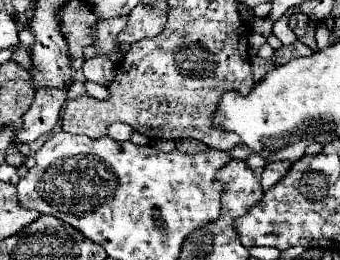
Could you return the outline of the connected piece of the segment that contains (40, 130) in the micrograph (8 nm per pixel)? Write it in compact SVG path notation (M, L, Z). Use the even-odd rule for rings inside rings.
M38 87L32 107L24 115L24 127L16 133L22 143L32 143L52 131L58 123L58 113L66 103L64 87Z

